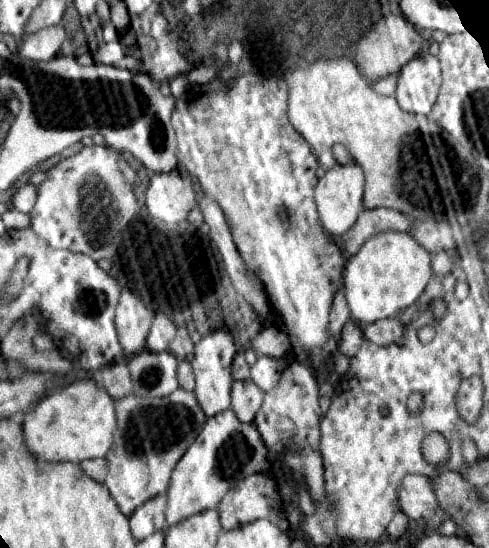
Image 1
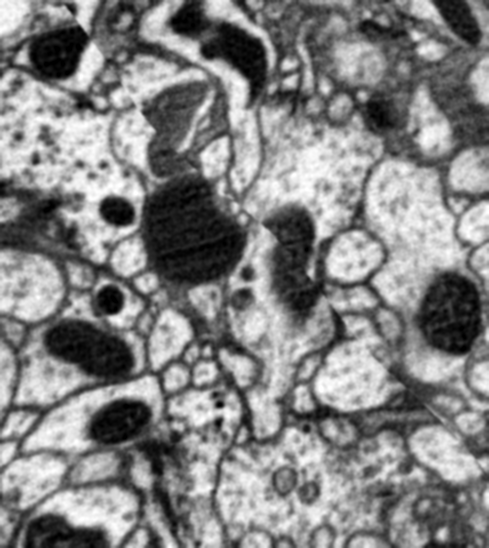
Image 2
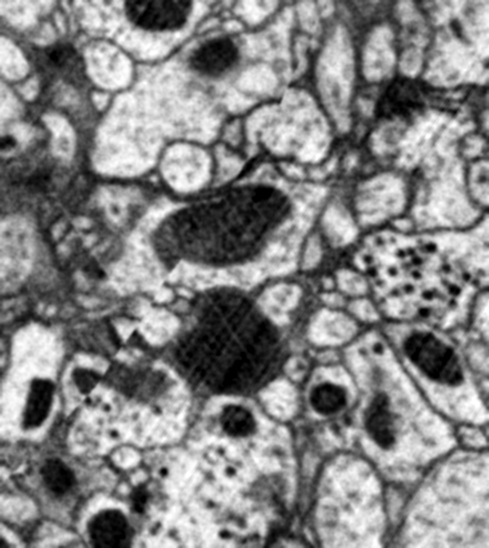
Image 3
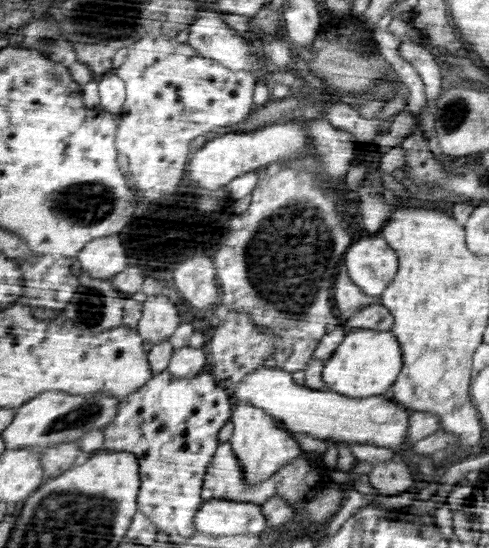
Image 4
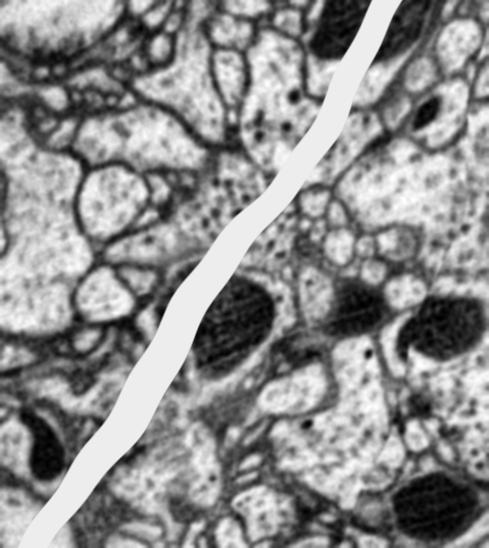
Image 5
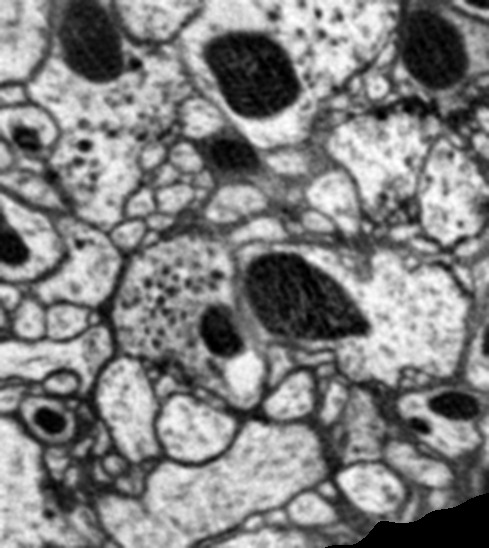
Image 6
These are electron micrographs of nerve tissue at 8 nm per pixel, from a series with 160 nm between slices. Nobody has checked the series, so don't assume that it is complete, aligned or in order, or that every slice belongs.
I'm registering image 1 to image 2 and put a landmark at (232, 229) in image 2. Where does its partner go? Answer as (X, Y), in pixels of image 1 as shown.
(201, 239)

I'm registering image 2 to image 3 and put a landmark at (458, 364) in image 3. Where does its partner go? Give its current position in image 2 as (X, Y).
(84, 444)

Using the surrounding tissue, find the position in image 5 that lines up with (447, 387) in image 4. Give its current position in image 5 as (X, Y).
(26, 185)

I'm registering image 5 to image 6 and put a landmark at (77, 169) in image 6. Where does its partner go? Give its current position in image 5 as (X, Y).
(403, 158)

